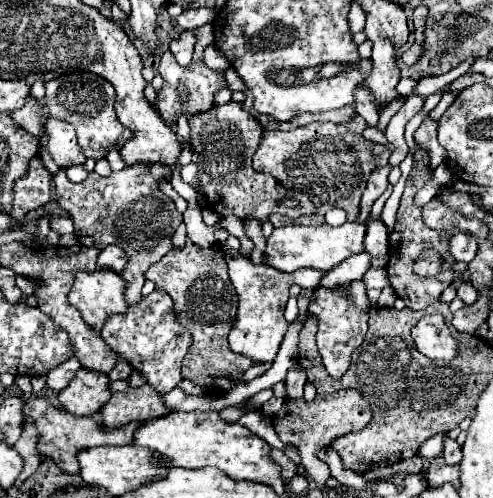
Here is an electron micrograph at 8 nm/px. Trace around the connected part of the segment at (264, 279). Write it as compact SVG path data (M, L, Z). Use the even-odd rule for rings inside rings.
M236 250L224 252L224 260L228 264L228 274L230 274L232 286L236 288L236 294L240 298L238 318L228 336L230 348L238 354L248 356L254 362L272 362L276 358L280 342L288 330L288 322L284 320L286 304L282 304L288 300L288 288L296 284L303 288L314 289L319 286L324 272L302 268L292 274L286 274L286 272L280 272L266 264L254 264L248 256L242 256Z

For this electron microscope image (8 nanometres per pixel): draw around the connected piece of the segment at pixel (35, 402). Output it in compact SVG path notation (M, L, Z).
M30 396L24 416L32 416L36 422L36 428L40 428L40 452L42 456L50 456L64 472L68 474L78 474L80 464L76 462L76 454L86 448L94 446L128 446L134 442L134 430L140 428L146 422L130 422L120 428L104 428L100 422L96 422L92 416L72 416L64 410L58 410L50 400L42 396Z

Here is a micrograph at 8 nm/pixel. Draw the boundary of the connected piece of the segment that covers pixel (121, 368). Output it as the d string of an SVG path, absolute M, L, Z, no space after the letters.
M120 360L120 364L116 364L116 368L108 374L110 380L126 380L132 372L132 366L126 360Z

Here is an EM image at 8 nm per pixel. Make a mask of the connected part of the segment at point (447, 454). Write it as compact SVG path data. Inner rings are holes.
M444 436L444 448L442 448L442 456L448 464L458 464L462 460L462 448L456 440Z

